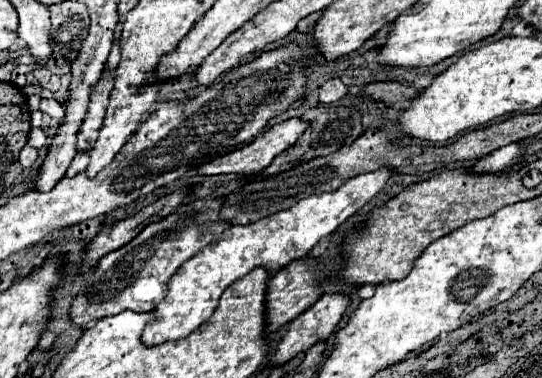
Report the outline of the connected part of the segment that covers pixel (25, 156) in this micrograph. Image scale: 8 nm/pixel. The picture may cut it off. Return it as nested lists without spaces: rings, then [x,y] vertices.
[[[26,145],[22,151],[20,151],[20,163],[24,169],[30,169],[38,159],[38,149],[34,149],[32,145]]]

